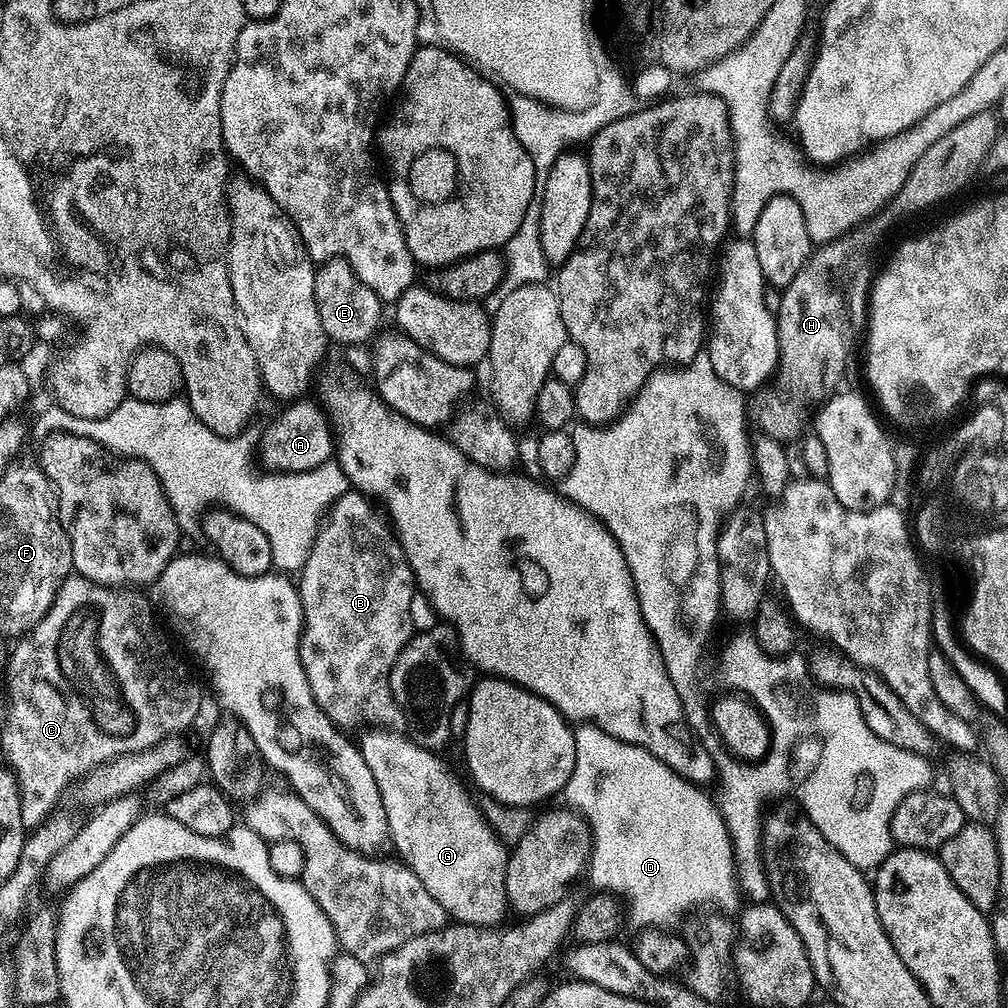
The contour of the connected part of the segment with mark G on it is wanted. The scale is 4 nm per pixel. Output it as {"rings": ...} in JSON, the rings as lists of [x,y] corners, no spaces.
{"rings":[[[372,726],[365,729],[366,732],[358,739],[360,753],[366,761],[375,782],[378,785],[378,792],[382,797],[382,804],[386,810],[389,841],[393,843],[401,861],[404,861],[418,875],[426,890],[437,899],[438,904],[444,908],[449,917],[462,924],[478,925],[480,927],[493,927],[499,925],[503,920],[504,912],[507,913],[507,900],[505,898],[505,866],[508,862],[507,847],[496,839],[490,825],[484,820],[479,807],[472,804],[466,796],[463,788],[456,782],[455,778],[448,774],[437,756],[431,749],[418,747],[417,744],[405,733],[397,729],[386,729],[379,726]]]}

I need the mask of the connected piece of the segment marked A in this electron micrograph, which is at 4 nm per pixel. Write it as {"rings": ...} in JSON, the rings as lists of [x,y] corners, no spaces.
{"rings":[[[309,398],[293,400],[288,408],[268,429],[259,443],[259,451],[273,472],[309,472],[329,463],[334,456],[334,425],[329,413],[324,412]]]}

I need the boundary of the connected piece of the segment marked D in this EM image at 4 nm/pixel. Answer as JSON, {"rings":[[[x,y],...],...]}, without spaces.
{"rings":[[[585,723],[583,726],[577,727],[575,729],[576,733],[576,757],[574,758],[574,774],[570,774],[570,782],[568,785],[565,786],[563,790],[563,795],[565,797],[568,796],[567,803],[571,805],[575,811],[579,812],[581,816],[584,817],[584,821],[588,823],[588,828],[592,832],[592,855],[588,858],[588,866],[586,869],[586,880],[588,876],[588,880],[590,883],[593,884],[593,889],[599,890],[601,893],[604,894],[611,894],[613,897],[619,898],[621,901],[622,899],[625,900],[626,903],[628,903],[628,912],[626,908],[626,916],[628,919],[628,916],[630,919],[633,920],[634,923],[637,924],[638,927],[640,927],[640,930],[668,930],[671,929],[673,926],[672,924],[676,924],[679,922],[680,919],[683,918],[684,915],[687,914],[687,912],[692,912],[695,910],[695,908],[717,908],[717,913],[720,914],[728,914],[724,912],[732,912],[735,910],[736,907],[739,909],[741,907],[740,904],[740,891],[742,891],[741,885],[738,883],[738,879],[736,877],[736,859],[734,858],[734,854],[732,853],[732,836],[728,832],[728,823],[724,820],[724,814],[723,811],[718,807],[717,801],[716,804],[714,801],[711,800],[710,797],[707,796],[705,789],[703,787],[697,786],[692,784],[688,780],[683,780],[682,777],[680,777],[677,772],[674,770],[670,770],[670,766],[666,766],[661,760],[658,758],[654,758],[654,754],[650,754],[647,752],[645,748],[639,748],[638,746],[634,746],[630,742],[622,742],[618,738],[614,738],[610,734],[606,734],[603,730],[600,728],[597,728],[594,724]]]}

